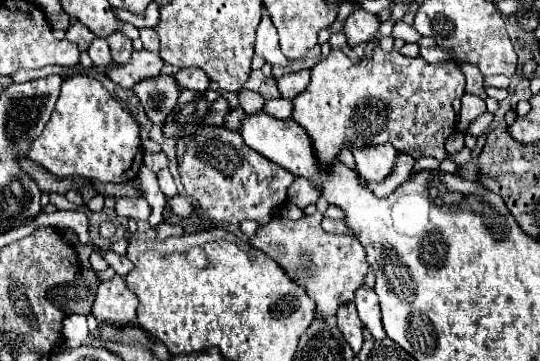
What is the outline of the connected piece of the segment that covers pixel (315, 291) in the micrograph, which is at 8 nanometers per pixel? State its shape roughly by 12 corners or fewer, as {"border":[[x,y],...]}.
{"border":[[275,217],[251,245],[317,303],[353,301],[369,271],[351,235]]}

